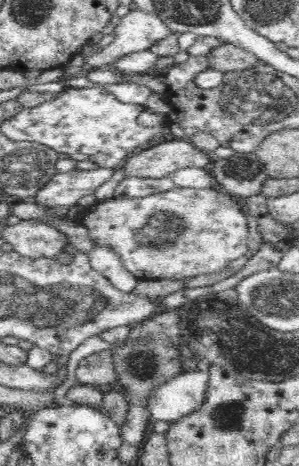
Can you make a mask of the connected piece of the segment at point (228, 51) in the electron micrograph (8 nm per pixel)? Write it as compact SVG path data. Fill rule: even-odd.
M232 43L213 47L207 52L206 58L210 68L220 72L244 70L255 65L265 67L266 64L254 53Z

